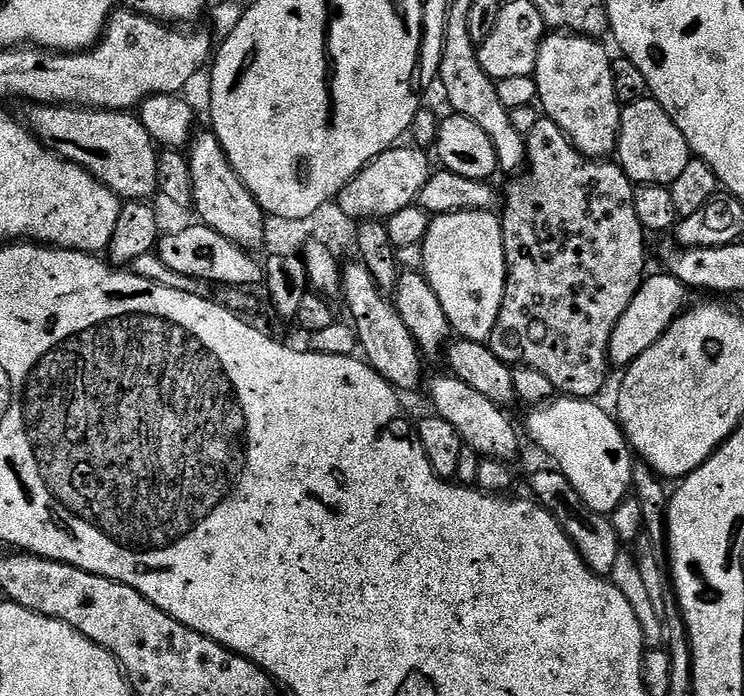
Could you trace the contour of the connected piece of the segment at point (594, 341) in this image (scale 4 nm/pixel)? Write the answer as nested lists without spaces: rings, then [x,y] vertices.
[[[547,118],[540,119],[534,130],[526,133],[526,171],[508,188],[508,197],[503,197],[502,223],[504,226],[504,253],[508,263],[508,280],[504,283],[504,305],[500,308],[498,322],[492,331],[490,347],[492,353],[509,366],[525,364],[538,370],[556,387],[557,393],[577,398],[593,398],[602,389],[610,373],[608,343],[614,326],[630,306],[636,291],[646,279],[644,272],[644,236],[646,229],[640,224],[636,213],[636,193],[631,178],[620,167],[619,163],[608,158],[583,156],[566,133],[556,123]]]

